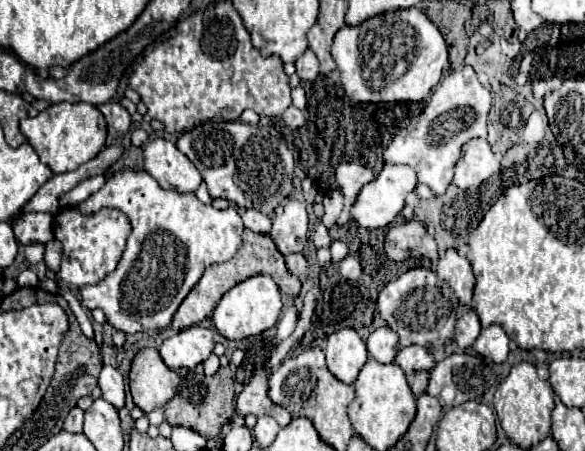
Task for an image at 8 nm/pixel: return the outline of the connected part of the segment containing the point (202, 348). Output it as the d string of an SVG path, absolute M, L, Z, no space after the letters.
M194 325L164 339L164 343L160 345L160 357L172 371L194 369L210 357L212 349L212 329Z

